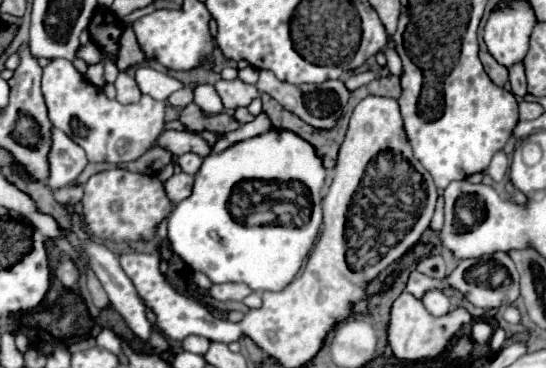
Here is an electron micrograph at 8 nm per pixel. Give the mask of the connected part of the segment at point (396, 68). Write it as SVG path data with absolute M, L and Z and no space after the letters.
M384 48L384 50L382 50L382 54L384 54L384 56L386 56L386 60L388 60L388 70L390 70L390 74L398 76L398 74L400 74L400 68L402 68L398 54L396 54L394 50L390 50L390 48Z

